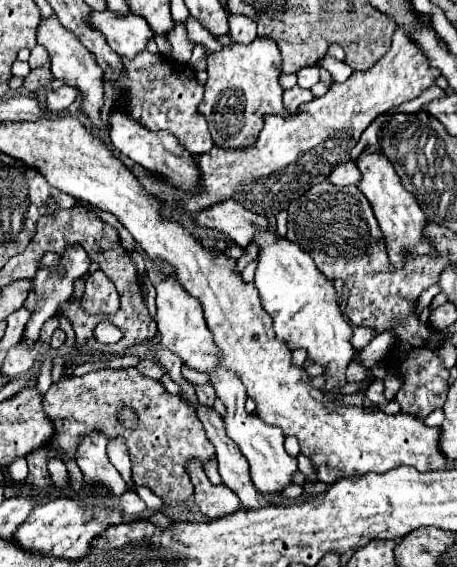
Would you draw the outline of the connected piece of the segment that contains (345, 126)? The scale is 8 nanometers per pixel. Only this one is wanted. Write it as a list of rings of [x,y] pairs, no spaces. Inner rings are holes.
[[[397,28],[391,50],[371,70],[353,72],[343,84],[333,82],[325,96],[305,104],[299,114],[291,114],[289,118],[265,116],[265,126],[253,148],[223,150],[213,146],[209,154],[197,156],[205,192],[191,196],[175,188],[175,194],[183,196],[189,212],[201,212],[231,198],[247,206],[247,210],[275,220],[275,214],[287,210],[295,198],[311,186],[325,182],[335,166],[351,160],[351,148],[377,116],[417,98],[439,76],[439,70],[429,66],[419,46],[411,42],[403,28]]]

